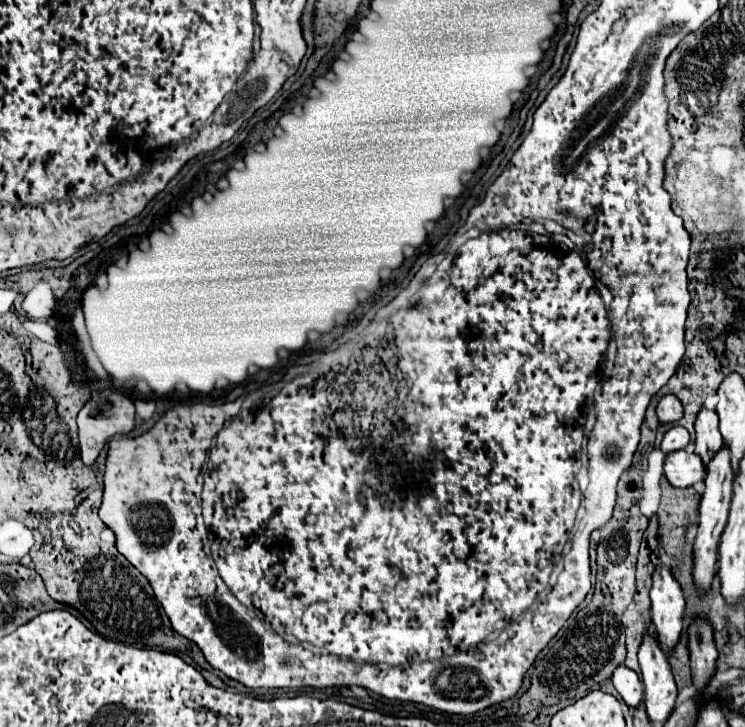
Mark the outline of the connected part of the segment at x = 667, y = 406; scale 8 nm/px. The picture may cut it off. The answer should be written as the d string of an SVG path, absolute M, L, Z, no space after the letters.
M665 395L657 405L657 417L661 423L677 423L683 417L683 405L675 395Z

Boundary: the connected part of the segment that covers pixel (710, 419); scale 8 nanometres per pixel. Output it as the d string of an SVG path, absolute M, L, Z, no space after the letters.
M701 409L697 421L695 421L695 455L701 457L705 469L713 455L723 447L723 439L719 437L719 417L715 417L715 411Z

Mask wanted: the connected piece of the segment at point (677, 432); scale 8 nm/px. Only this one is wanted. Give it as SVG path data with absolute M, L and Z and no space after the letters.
M671 427L665 437L663 437L663 443L661 443L661 449L663 453L669 453L669 451L675 451L675 449L687 449L691 443L691 435L685 427Z

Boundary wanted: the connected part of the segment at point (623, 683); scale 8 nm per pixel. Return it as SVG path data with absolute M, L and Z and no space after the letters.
M619 665L619 669L615 669L615 673L613 673L613 685L615 685L617 693L621 695L621 699L631 709L637 709L641 705L643 685L641 685L641 681L639 681L635 671L627 669L625 665Z

